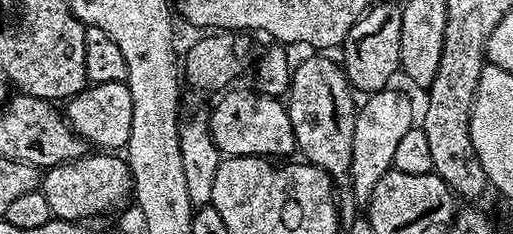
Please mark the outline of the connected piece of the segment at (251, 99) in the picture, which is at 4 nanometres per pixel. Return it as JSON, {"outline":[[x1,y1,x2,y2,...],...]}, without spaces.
{"outline":[[231,88,223,92,218,106,208,113,209,130,215,147,228,157,264,157,286,159,297,150,296,135,292,131,292,119,285,104,279,98,259,93,253,88]]}

